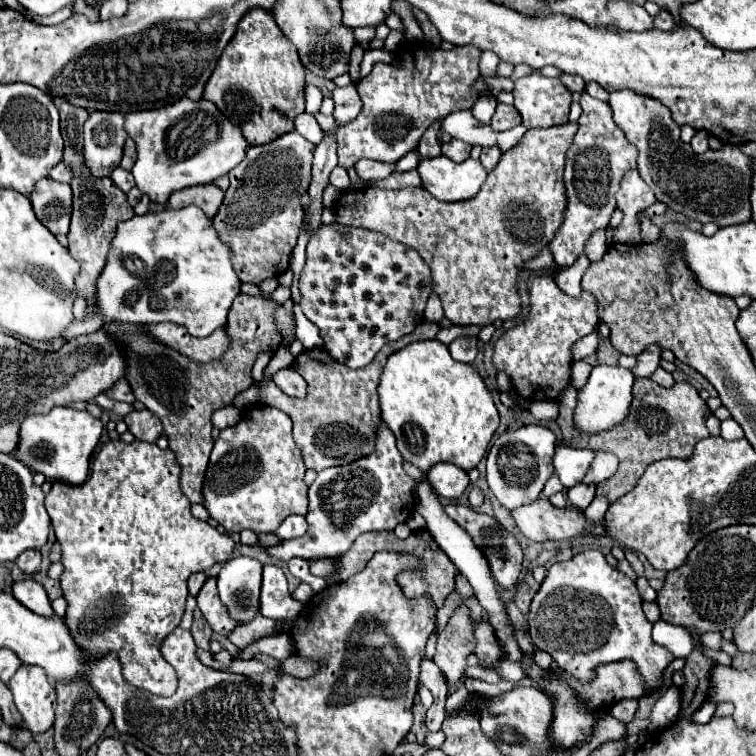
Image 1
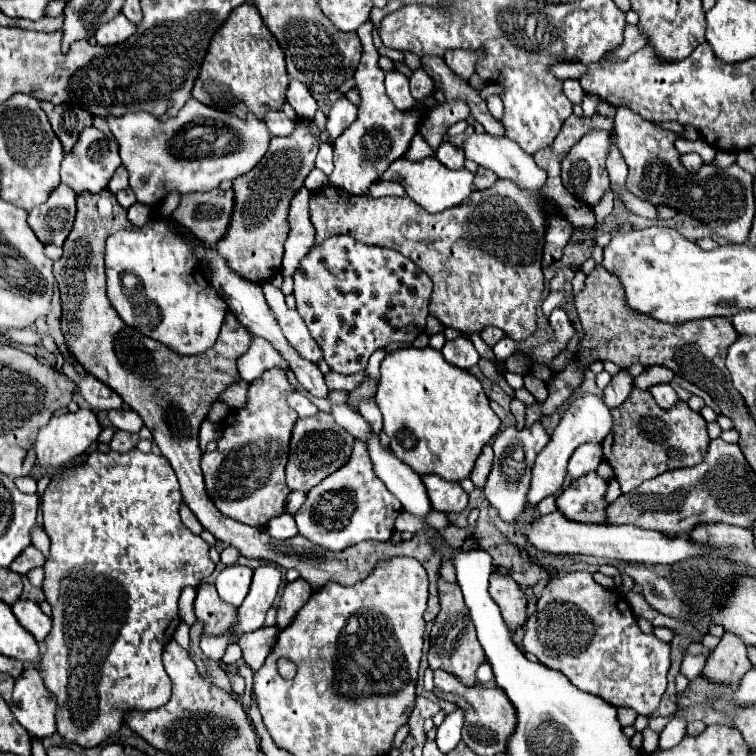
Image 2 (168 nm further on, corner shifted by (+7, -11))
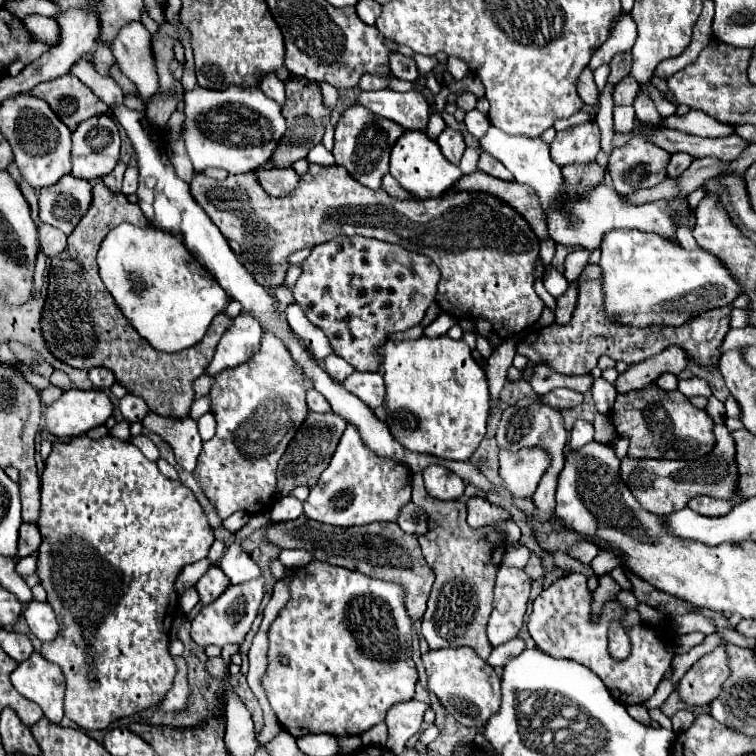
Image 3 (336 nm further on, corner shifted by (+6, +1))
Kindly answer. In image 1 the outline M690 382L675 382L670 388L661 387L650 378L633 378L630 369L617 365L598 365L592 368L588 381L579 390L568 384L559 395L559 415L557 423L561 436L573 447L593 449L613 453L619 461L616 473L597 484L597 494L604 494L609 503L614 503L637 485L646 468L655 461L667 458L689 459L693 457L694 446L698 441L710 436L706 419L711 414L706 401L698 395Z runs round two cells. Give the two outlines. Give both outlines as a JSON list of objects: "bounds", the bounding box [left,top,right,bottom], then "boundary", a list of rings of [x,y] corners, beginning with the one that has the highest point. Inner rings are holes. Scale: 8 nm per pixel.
[{"bounds":[573,365,633,436],"boundary":[[[598,365],[592,368],[588,381],[578,390],[573,414],[573,428],[583,436],[609,431],[628,418],[633,400],[633,378],[630,369],[617,365]]]},{"bounds":[557,378,711,503],"boundary":[[[650,378],[635,379],[632,386],[633,400],[628,418],[609,431],[583,436],[573,428],[573,414],[577,402],[578,390],[568,384],[559,395],[559,415],[557,423],[561,436],[573,447],[593,449],[613,453],[619,461],[616,473],[597,484],[597,494],[604,494],[609,503],[614,503],[637,485],[646,468],[655,461],[667,458],[689,459],[693,457],[694,446],[698,441],[710,436],[706,419],[711,414],[706,401],[698,395],[690,382],[675,382],[670,388],[661,387]]]}]

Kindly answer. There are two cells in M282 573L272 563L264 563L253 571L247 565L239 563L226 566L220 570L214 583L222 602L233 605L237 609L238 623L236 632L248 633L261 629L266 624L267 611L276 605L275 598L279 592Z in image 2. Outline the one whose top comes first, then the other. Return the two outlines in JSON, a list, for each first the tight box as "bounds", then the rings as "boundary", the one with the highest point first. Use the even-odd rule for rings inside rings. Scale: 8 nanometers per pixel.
[{"bounds":[214,563,253,609],"boundary":[[[239,563],[220,570],[214,585],[222,602],[238,609],[249,594],[253,573],[253,569]]]},{"bounds":[236,563,281,632],"boundary":[[[264,563],[254,570],[249,594],[237,609],[236,632],[254,632],[264,627],[267,611],[276,605],[281,575],[272,563]]]}]

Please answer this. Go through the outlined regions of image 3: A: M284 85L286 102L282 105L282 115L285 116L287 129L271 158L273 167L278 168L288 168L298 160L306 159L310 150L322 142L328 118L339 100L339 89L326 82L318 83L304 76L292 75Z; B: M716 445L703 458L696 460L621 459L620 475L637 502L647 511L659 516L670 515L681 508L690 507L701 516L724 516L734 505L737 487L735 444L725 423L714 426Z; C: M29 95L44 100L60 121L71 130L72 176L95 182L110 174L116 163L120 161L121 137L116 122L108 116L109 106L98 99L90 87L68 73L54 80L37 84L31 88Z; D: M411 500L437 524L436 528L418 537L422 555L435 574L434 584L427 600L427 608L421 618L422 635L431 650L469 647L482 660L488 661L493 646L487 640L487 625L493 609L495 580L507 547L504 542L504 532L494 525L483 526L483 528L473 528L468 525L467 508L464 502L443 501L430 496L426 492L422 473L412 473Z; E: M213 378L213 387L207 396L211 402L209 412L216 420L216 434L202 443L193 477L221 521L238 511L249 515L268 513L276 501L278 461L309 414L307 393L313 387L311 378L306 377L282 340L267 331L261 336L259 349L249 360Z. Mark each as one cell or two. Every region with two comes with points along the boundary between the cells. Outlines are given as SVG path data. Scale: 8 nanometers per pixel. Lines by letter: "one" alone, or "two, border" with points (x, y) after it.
A: two, border (320, 83), (323, 101), (331, 109)
B: two, border (733, 500), (700, 494), (695, 495), (687, 505)
C: two, border (108, 113), (104, 112), (83, 119), (71, 131)
D: one
E: one

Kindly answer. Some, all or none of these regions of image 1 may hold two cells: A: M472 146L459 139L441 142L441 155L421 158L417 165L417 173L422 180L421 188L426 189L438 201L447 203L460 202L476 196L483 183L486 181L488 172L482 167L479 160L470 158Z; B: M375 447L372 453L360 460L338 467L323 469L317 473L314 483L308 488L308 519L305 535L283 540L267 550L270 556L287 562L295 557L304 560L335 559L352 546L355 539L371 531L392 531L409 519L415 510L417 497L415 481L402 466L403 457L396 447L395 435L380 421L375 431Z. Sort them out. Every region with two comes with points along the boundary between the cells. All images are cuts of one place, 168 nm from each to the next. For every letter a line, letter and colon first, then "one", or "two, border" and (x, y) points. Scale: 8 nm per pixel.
A: two, border (441, 154), (457, 162), (469, 158)
B: one

